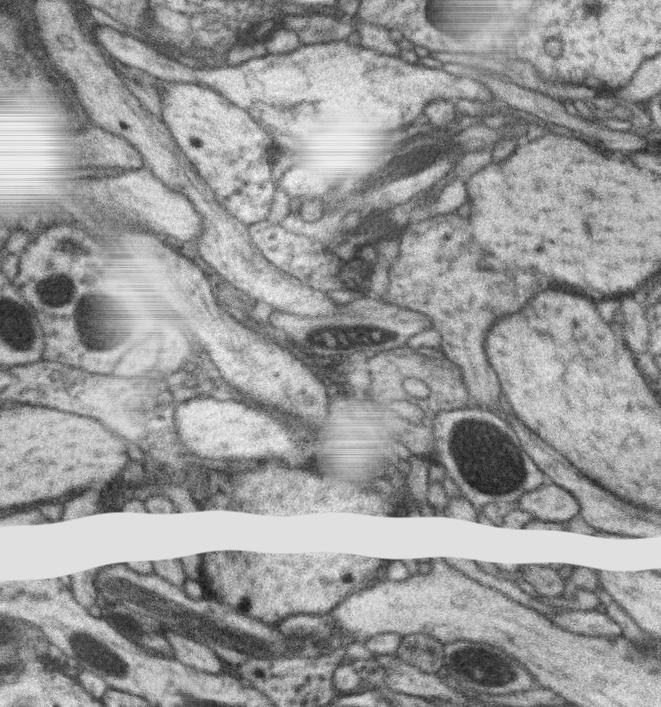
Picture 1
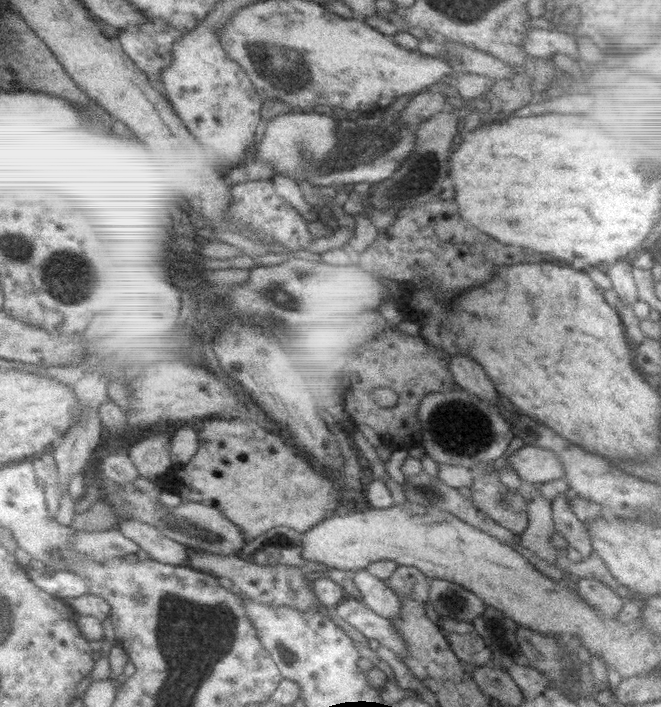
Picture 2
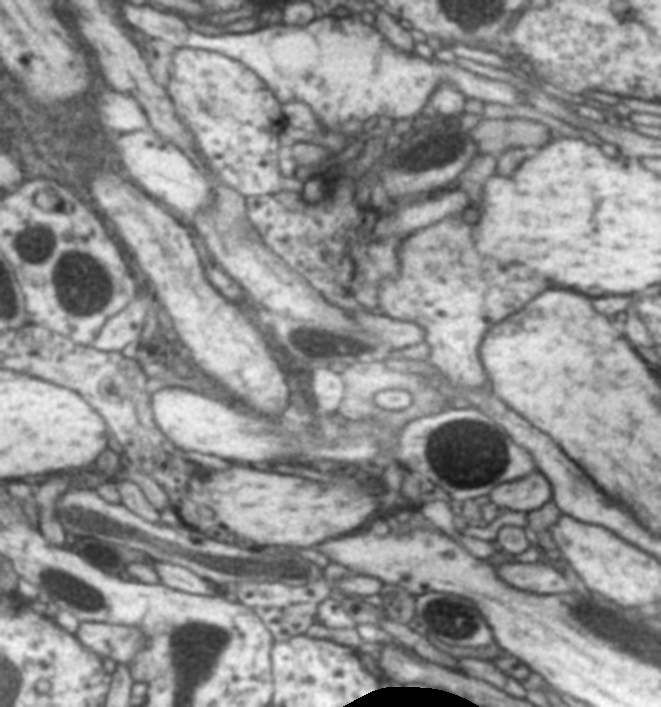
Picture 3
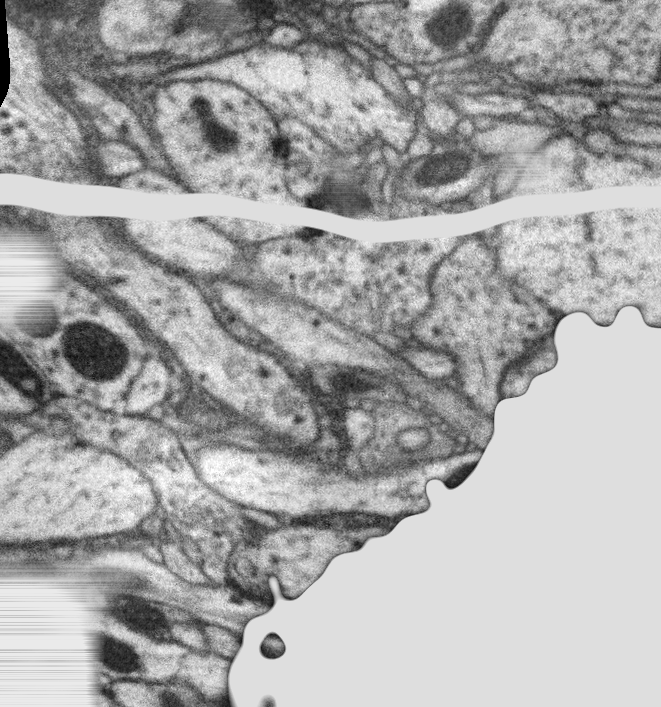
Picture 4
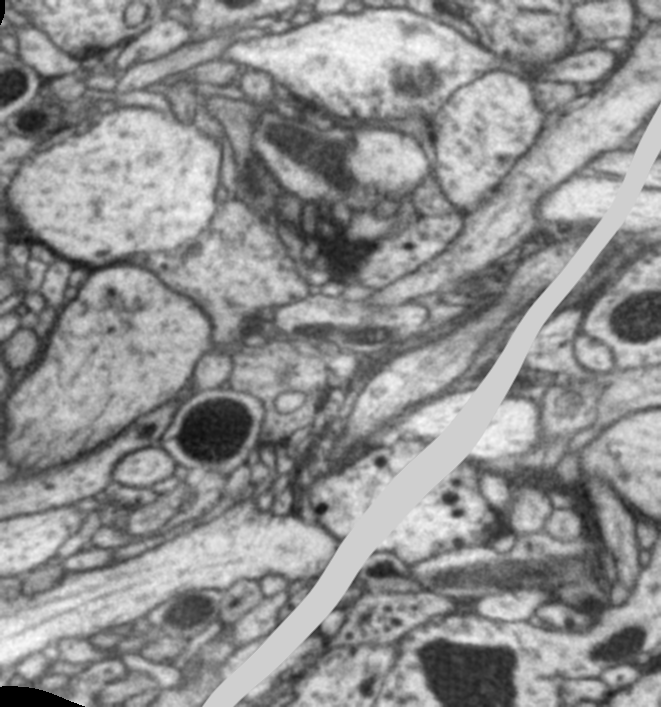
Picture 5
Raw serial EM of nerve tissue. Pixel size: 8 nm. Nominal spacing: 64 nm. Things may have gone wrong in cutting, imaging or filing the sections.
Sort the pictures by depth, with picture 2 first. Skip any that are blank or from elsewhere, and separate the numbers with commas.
2, 5, 1, 3, 4

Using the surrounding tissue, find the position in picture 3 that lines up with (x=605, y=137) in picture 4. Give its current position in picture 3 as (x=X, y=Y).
(x=617, y=146)

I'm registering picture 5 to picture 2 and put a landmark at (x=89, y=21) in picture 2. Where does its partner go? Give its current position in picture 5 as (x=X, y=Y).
(x=613, y=82)

